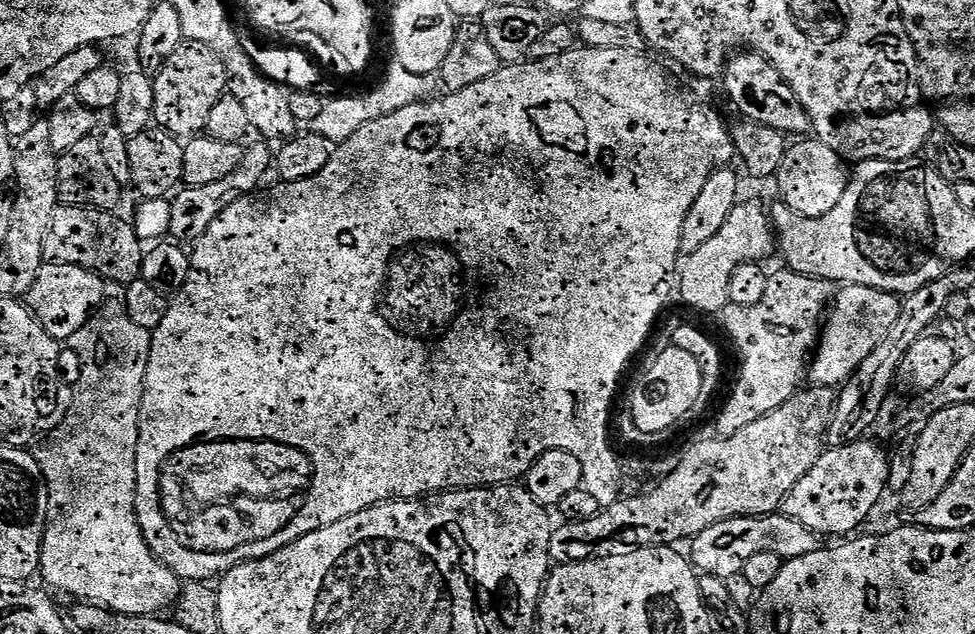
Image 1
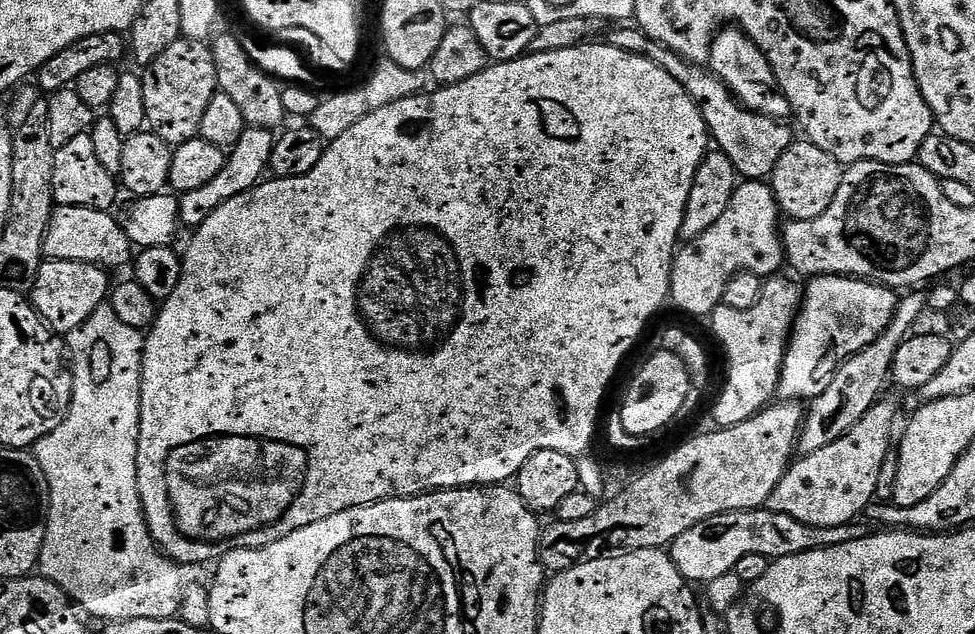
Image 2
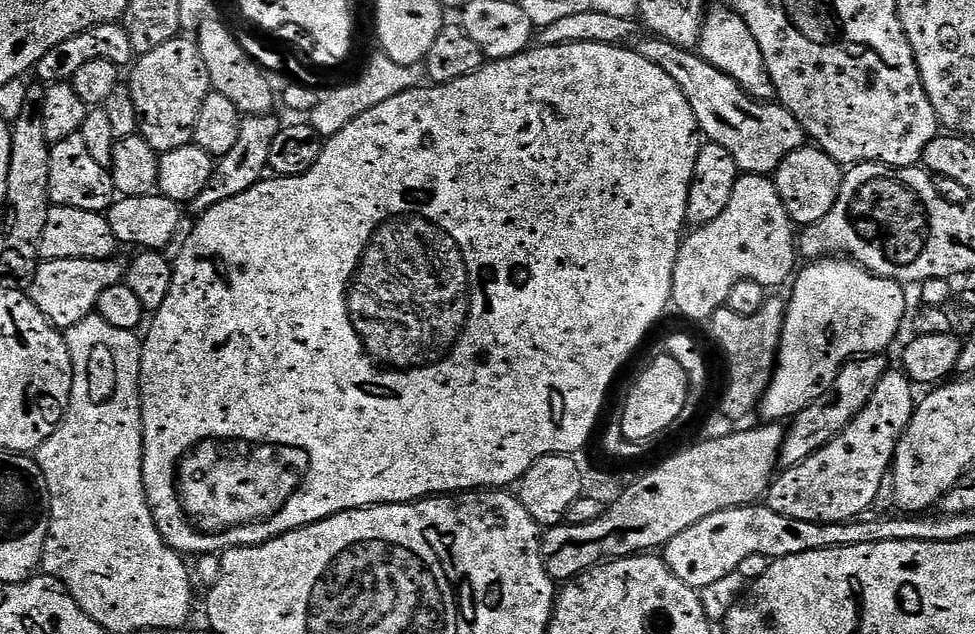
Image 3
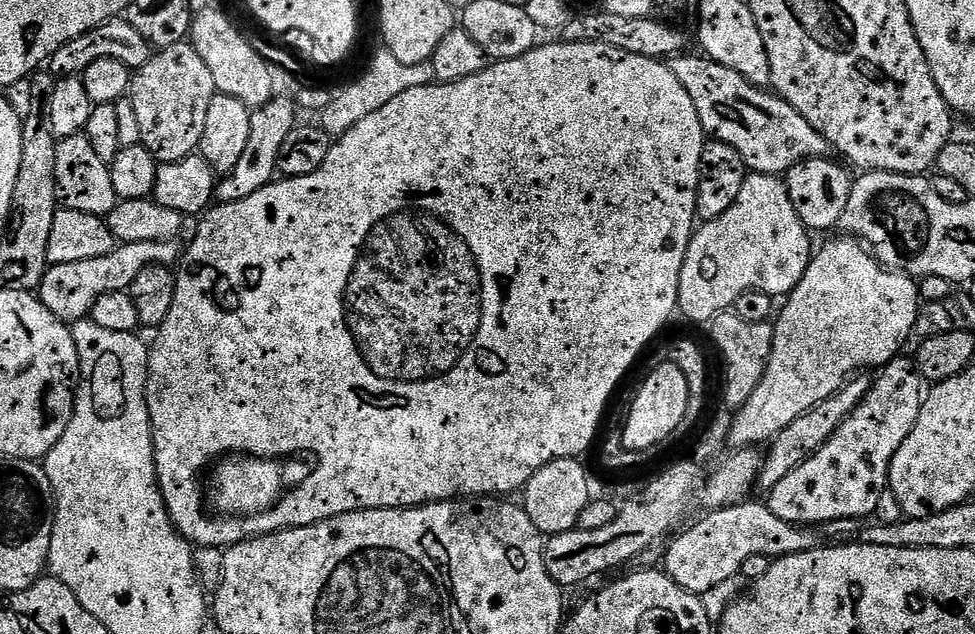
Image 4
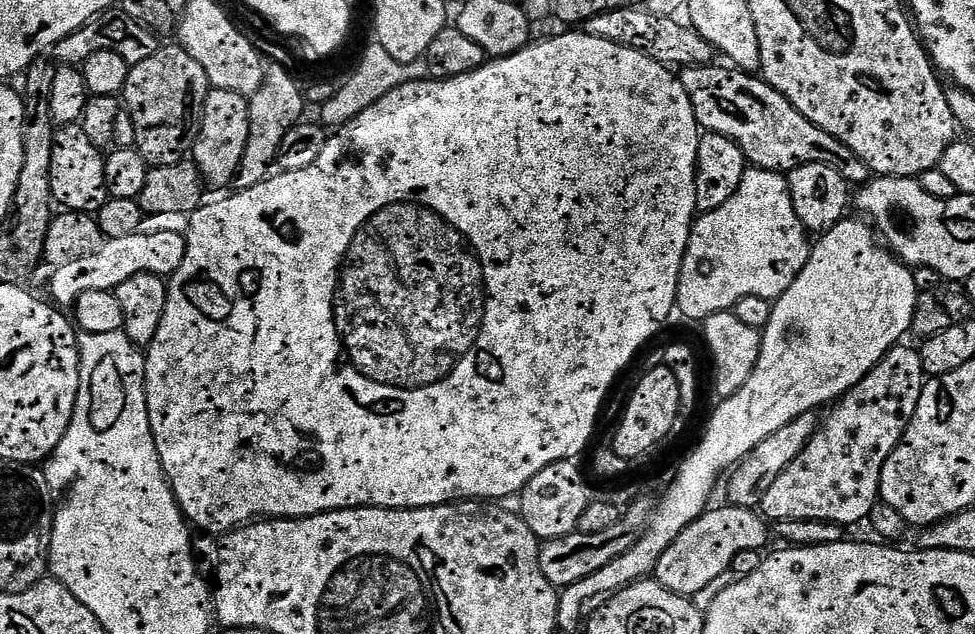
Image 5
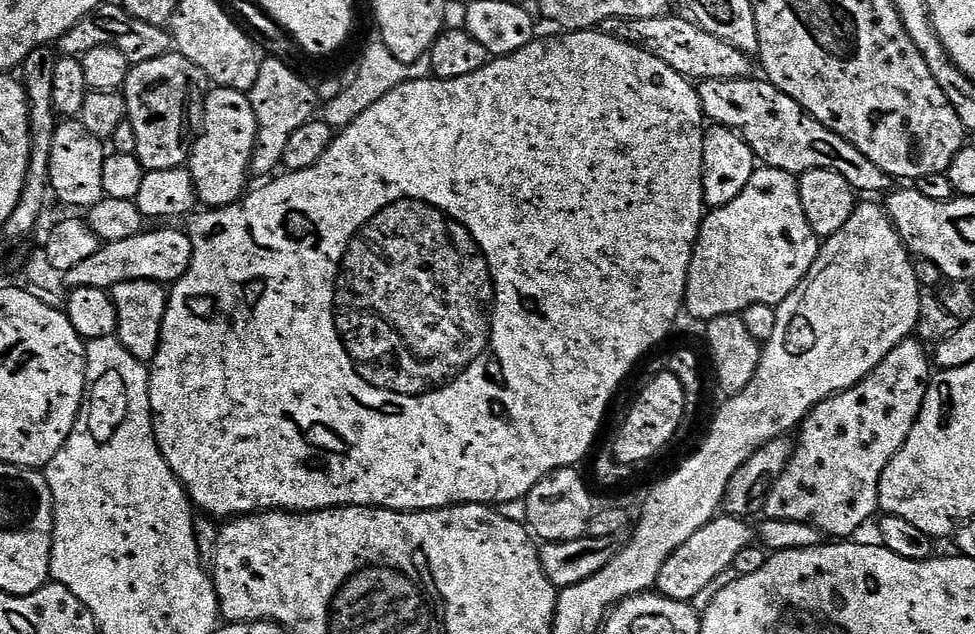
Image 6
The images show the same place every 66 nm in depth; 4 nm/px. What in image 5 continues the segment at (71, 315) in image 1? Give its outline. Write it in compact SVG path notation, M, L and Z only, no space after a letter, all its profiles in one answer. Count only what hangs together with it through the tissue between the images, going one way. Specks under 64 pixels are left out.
M139 230L124 238L105 239L103 247L94 254L86 254L86 258L78 258L74 262L66 262L66 266L58 266L51 273L52 281L48 284L51 303L61 309L71 309L90 290L106 290L115 292L126 278L134 278L134 274L154 274L167 277L168 266L168 236L164 232L146 232Z

